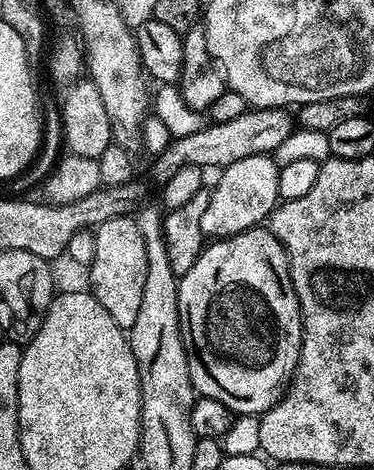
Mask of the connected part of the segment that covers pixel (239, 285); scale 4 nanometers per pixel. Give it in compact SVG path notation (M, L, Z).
M265 225L248 227L243 233L231 235L228 239L217 239L210 243L213 244L210 247L208 244L202 250L201 255L195 261L195 265L191 265L191 269L187 269L187 273L180 276L177 281L181 336L185 342L185 352L189 362L193 389L200 397L211 397L215 401L223 401L223 405L227 405L227 409L238 416L254 415L254 417L260 417L271 410L277 404L277 400L281 398L282 388L292 380L293 373L297 370L297 362L301 352L301 306L299 305L299 297L295 293L295 285L291 281L289 258L283 244L274 237L273 232Z

